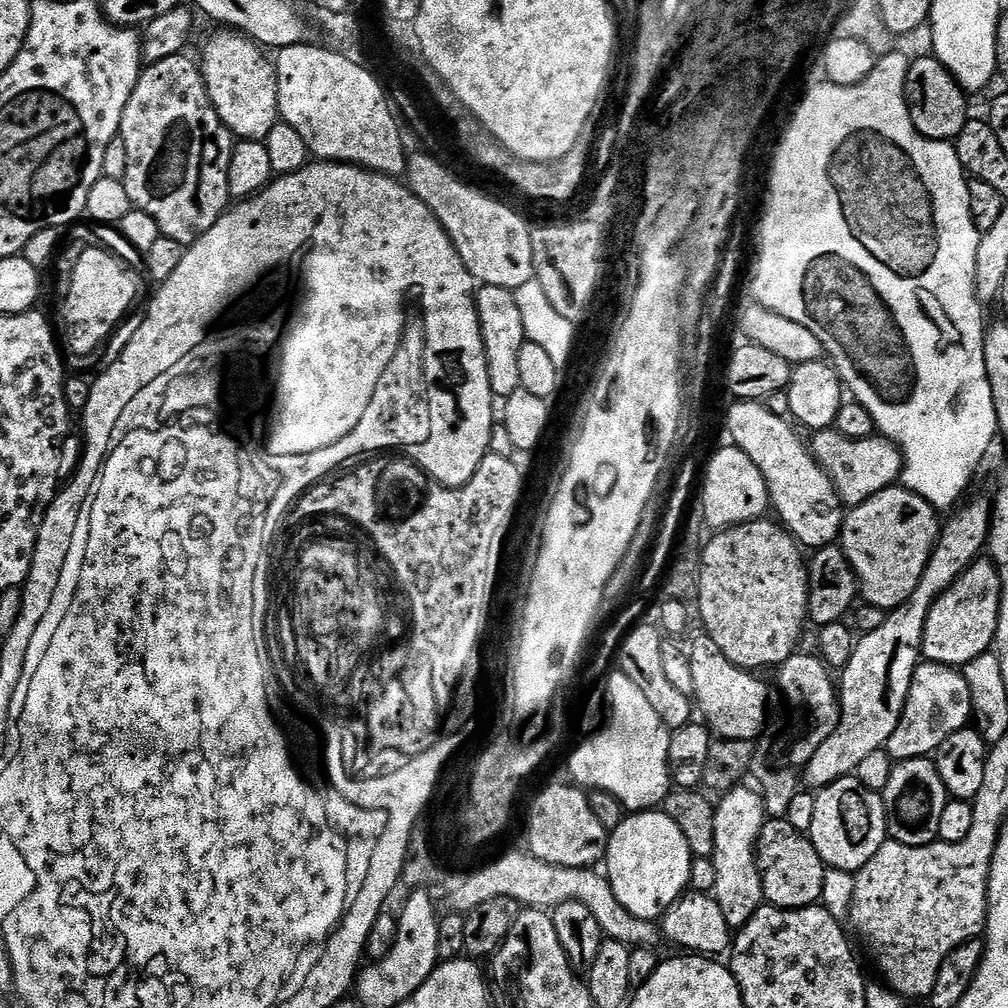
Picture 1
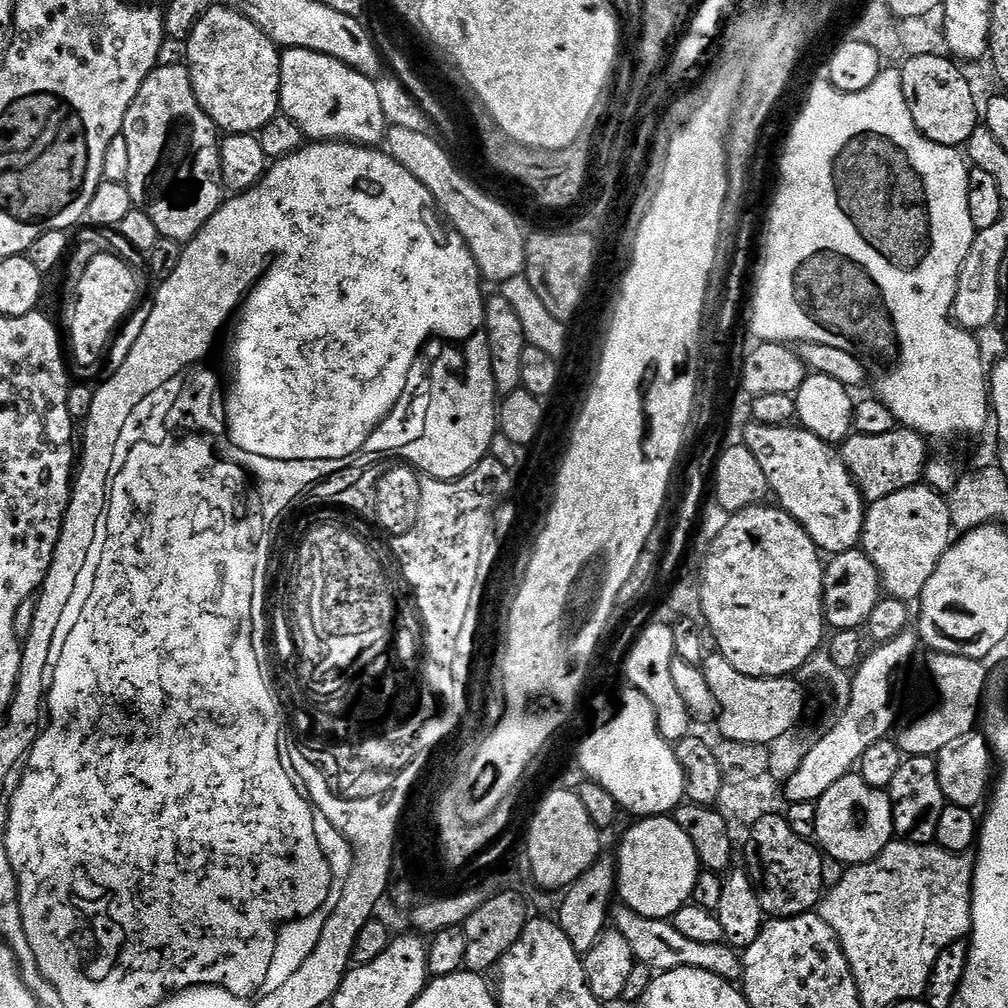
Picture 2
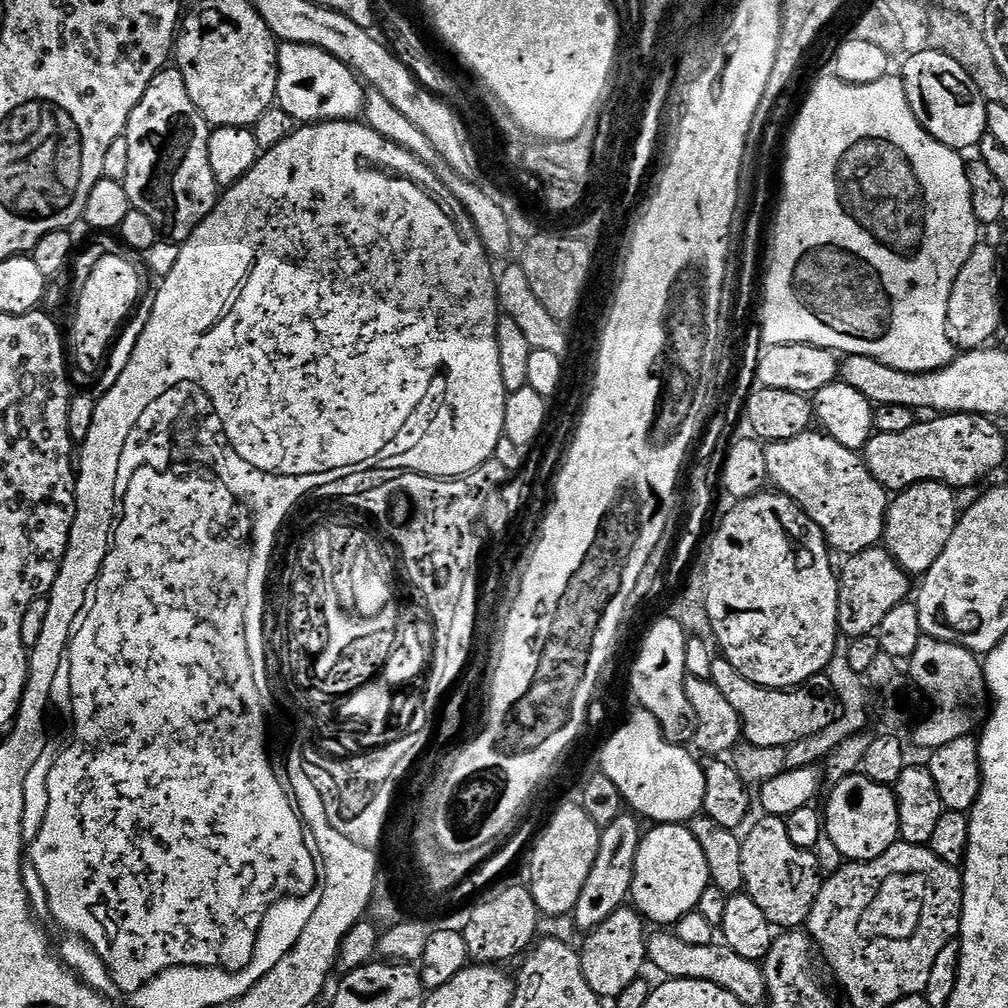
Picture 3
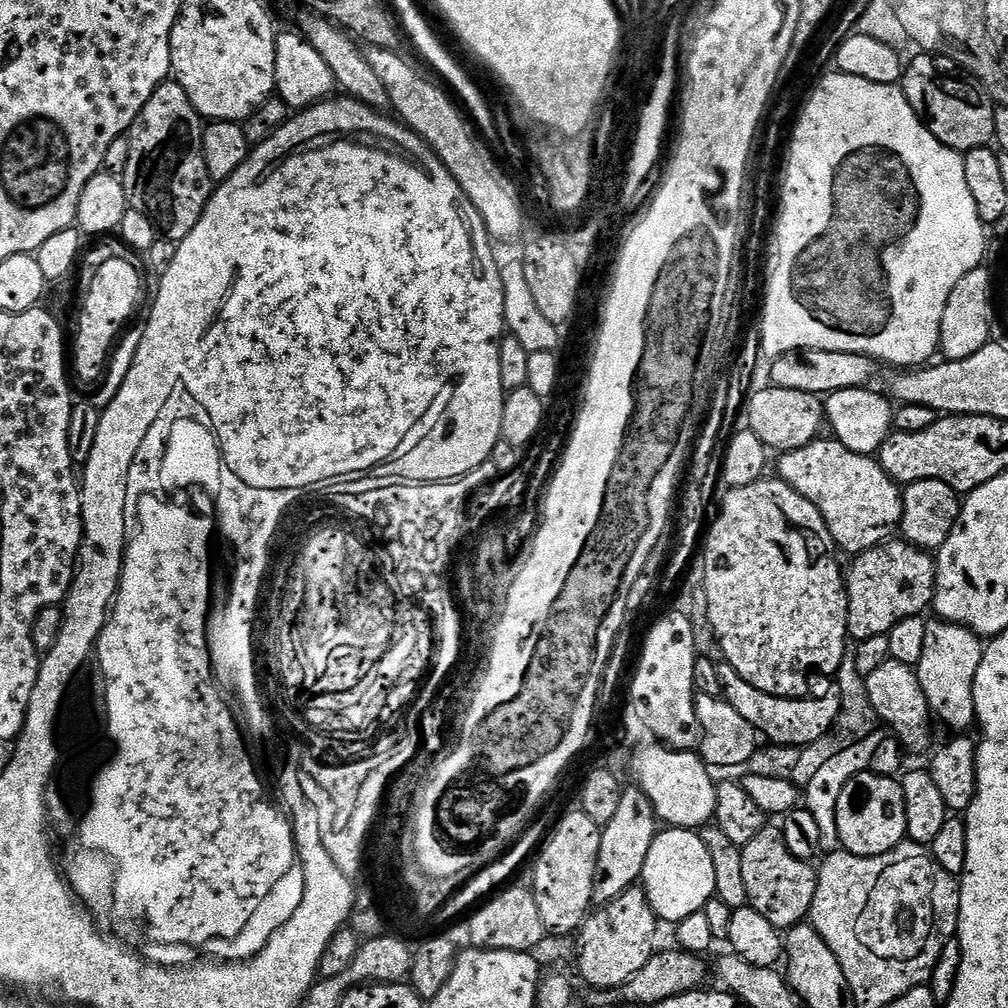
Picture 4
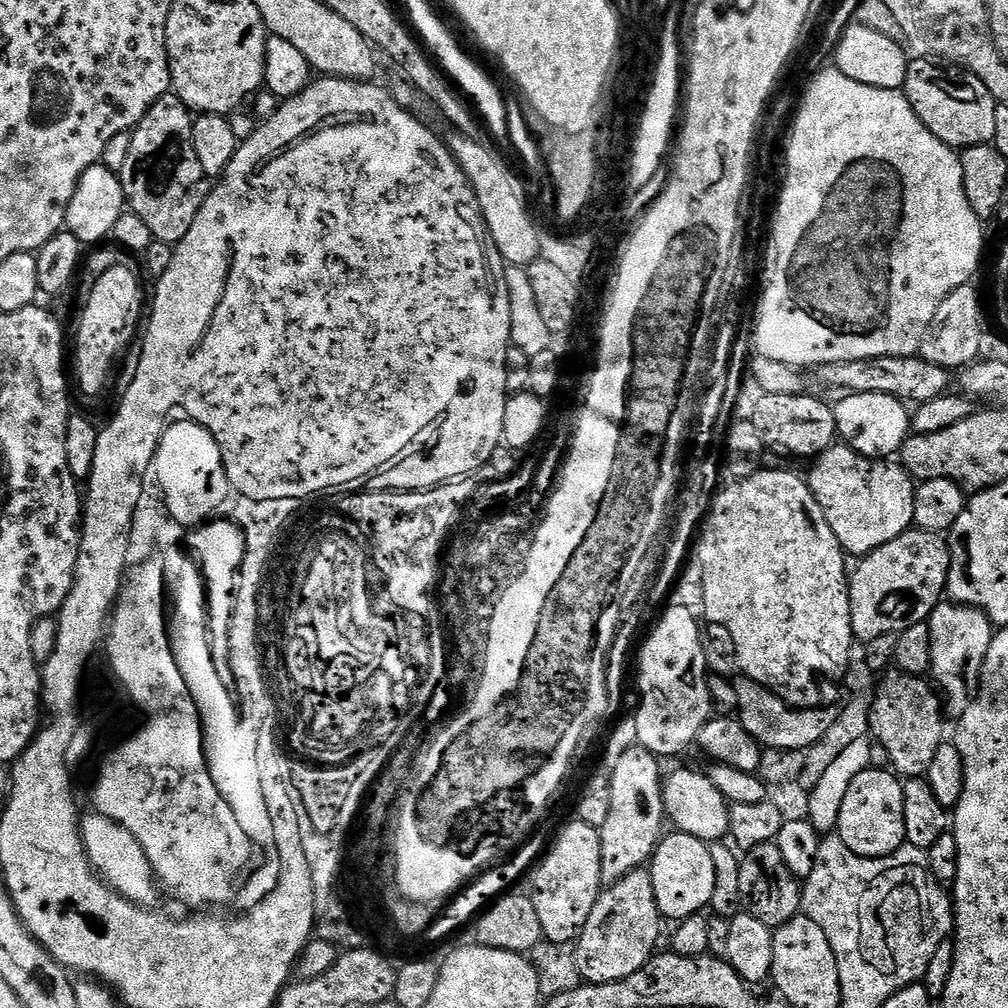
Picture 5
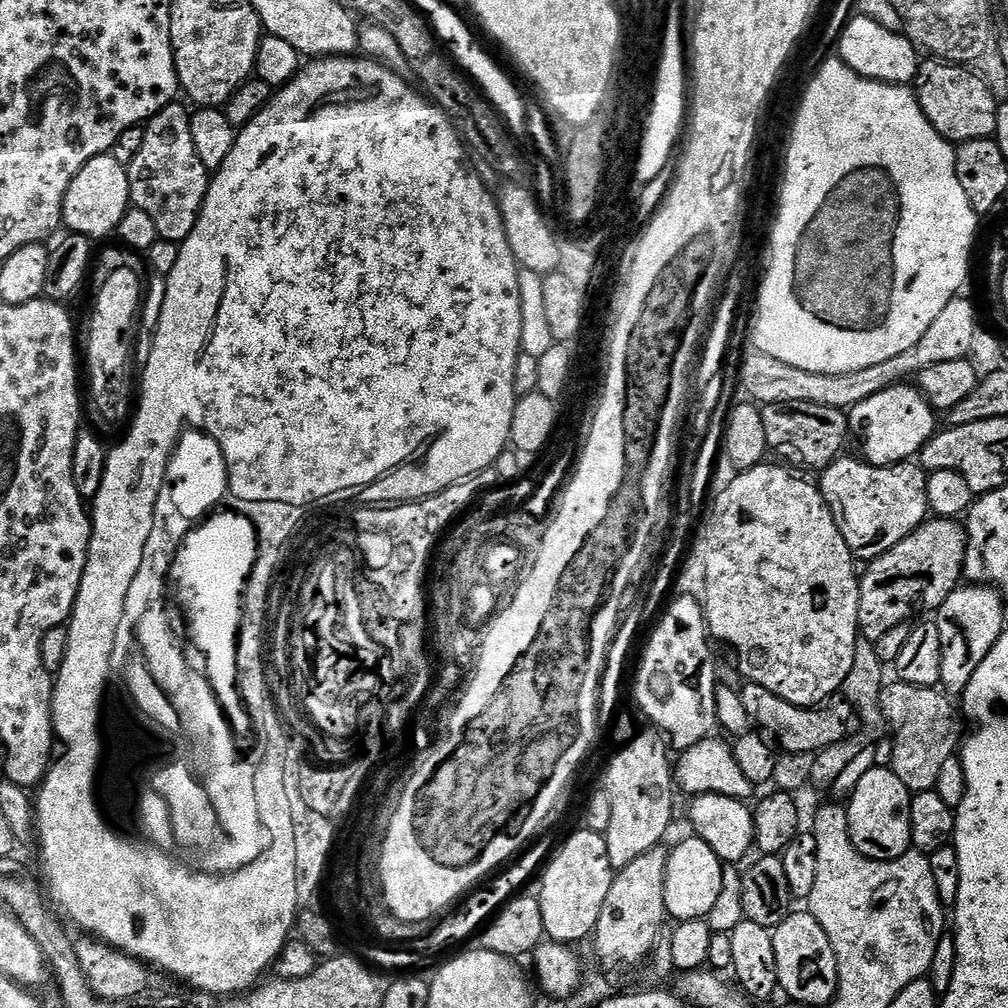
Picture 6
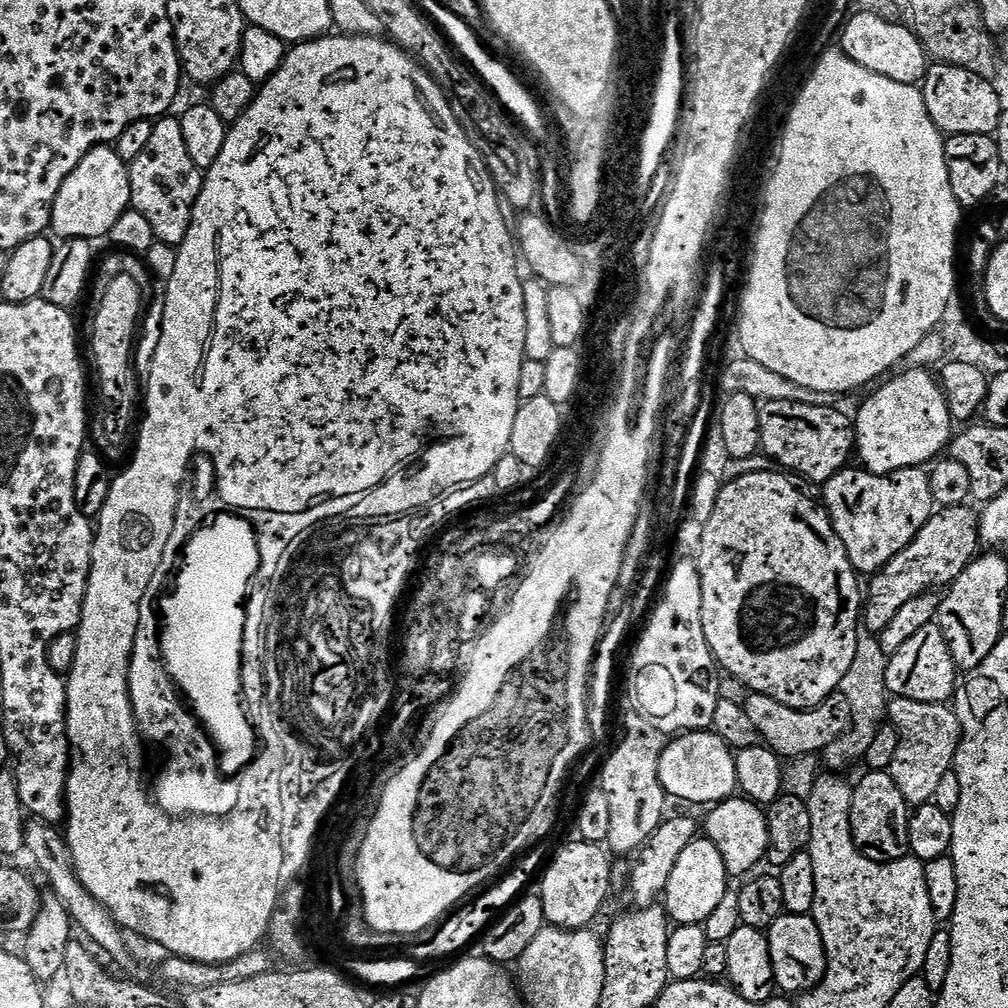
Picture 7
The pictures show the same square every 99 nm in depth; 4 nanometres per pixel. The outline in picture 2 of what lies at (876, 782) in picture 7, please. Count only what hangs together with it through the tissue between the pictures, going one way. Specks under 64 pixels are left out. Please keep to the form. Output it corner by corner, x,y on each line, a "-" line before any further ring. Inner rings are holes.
849,774
834,782
815,805
815,843
842,865
868,864
882,854
887,844
893,843
891,795
883,788
868,785
859,774

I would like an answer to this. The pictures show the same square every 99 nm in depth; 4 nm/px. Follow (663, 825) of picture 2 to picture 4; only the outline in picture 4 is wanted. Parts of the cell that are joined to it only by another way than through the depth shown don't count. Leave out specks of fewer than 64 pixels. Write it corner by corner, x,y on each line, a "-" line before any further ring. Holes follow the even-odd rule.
671,826
657,831
654,842
650,846
650,854
646,854
642,887
649,906
656,911
661,921
669,920
669,925
675,926
680,921
690,918
690,914
703,912
709,900
715,897
716,887
714,886
714,862
710,862
710,850
706,850
699,831

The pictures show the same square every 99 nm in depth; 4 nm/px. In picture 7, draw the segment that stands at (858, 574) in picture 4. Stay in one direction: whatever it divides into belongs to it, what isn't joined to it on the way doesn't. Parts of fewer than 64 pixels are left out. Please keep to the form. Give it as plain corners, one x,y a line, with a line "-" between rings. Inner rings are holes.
960,505
935,511
910,546
900,551
886,567
871,577
870,598
868,600
867,597
862,612
865,631
879,635
911,598
946,588
962,574
967,565
972,564
979,555
982,545
980,516
971,508
969,505

